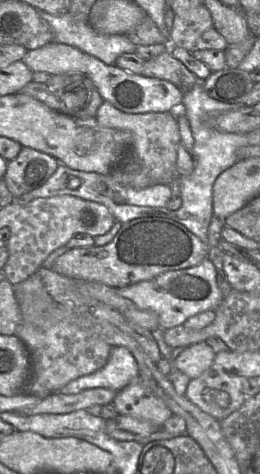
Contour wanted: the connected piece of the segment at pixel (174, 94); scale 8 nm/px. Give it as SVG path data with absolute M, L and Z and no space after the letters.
M56 42L40 48L28 50L22 60L32 72L46 72L60 75L70 72L85 74L93 83L104 101L108 101L122 112L145 114L178 111L183 100L183 92L166 80L134 74L115 65L107 65L94 56L81 50Z

